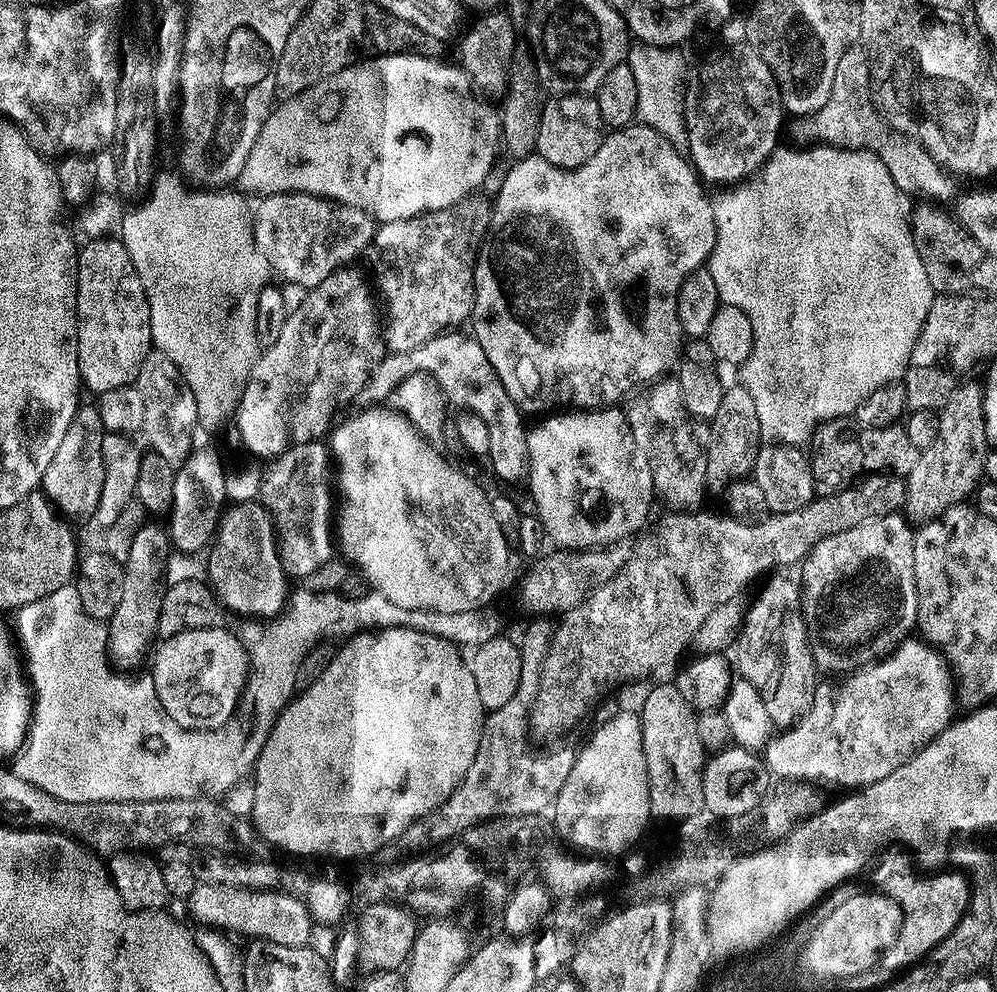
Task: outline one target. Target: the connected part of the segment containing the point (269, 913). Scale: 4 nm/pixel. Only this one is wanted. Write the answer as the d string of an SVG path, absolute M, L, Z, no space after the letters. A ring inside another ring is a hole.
M197 883L192 892L186 898L188 912L197 920L197 925L205 928L215 928L225 934L237 932L240 936L248 936L252 940L269 940L282 946L291 948L302 948L309 943L314 929L314 921L308 907L296 896L284 890L273 890L270 892L251 892L245 888L224 888L221 884Z

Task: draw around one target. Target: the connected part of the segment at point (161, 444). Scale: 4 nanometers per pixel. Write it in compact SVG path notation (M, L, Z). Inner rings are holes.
M155 350L149 351L138 366L134 381L134 396L138 401L138 428L148 443L147 451L169 466L179 466L191 454L194 441L192 431L197 431L196 403L176 375L176 367Z

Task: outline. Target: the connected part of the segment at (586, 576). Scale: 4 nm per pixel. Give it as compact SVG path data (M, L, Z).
M628 542L605 544L599 548L586 548L583 550L556 550L553 556L541 555L535 561L536 564L524 576L524 585L520 588L520 604L528 614L548 614L544 612L566 613L574 606L578 606L598 586L602 586L618 572L632 556L633 545Z

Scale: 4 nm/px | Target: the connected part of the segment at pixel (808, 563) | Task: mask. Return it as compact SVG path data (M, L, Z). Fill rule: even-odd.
M903 515L876 516L873 520L858 522L858 526L850 526L850 530L842 530L838 534L830 534L822 538L813 548L808 551L799 565L798 587L800 590L800 613L804 616L804 625L808 631L808 645L812 651L812 658L816 661L816 667L821 673L828 674L851 674L861 666L867 666L885 656L909 635L908 632L917 627L918 621L918 594L916 593L916 579L914 578L914 528Z

